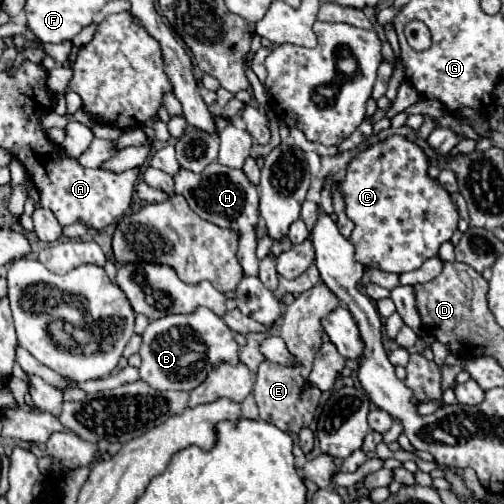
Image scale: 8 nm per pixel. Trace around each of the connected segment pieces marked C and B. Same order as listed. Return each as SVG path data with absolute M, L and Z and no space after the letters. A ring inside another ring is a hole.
M392 136L364 152L358 152L346 168L340 190L346 200L346 216L354 222L350 242L356 248L356 260L362 262L366 268L380 268L392 274L416 270L424 264L424 260L436 256L440 244L448 242L456 232L458 210L450 194L438 184L438 180L428 178L426 168L426 154L414 142L408 142L402 136Z
M198 308L194 314L172 314L158 318L148 324L142 334L142 346L138 350L142 358L140 378L154 386L154 390L184 390L190 392L200 386L216 366L222 362L238 364L238 344L234 332L208 308ZM180 330L190 330L186 340L182 340Z

